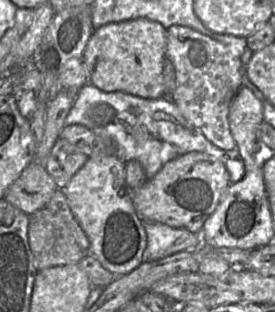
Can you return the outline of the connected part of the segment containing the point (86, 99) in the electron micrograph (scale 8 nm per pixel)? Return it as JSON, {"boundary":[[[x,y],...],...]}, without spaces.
{"boundary":[[[86,83],[78,91],[65,124],[83,125],[98,136],[111,139],[116,144],[117,157],[123,162],[138,161],[147,179],[153,178],[167,162],[190,152],[207,153],[220,160],[229,173],[231,184],[240,182],[245,176],[245,164],[237,149],[223,150],[214,145],[183,116],[172,100],[165,97],[146,99],[125,92],[104,92]]]}

